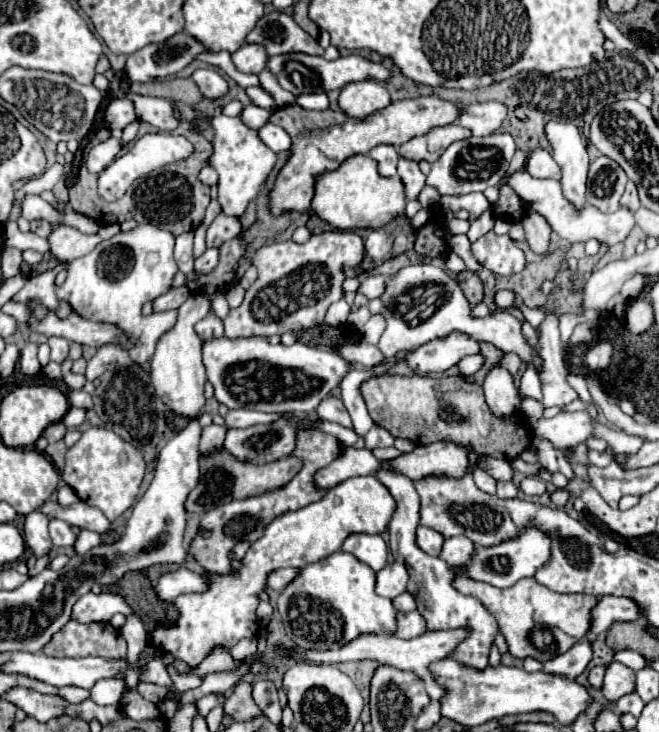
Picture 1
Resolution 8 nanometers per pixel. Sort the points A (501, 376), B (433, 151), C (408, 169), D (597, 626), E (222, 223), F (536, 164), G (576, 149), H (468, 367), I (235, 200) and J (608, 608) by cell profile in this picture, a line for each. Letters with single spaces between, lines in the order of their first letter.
A
B
C
D J
E
F
G
H
I

